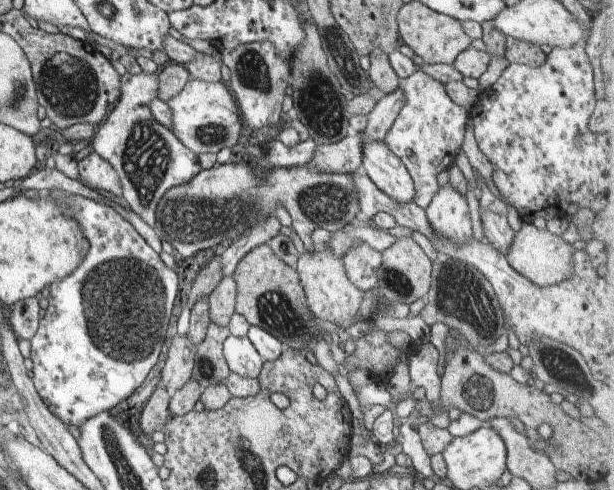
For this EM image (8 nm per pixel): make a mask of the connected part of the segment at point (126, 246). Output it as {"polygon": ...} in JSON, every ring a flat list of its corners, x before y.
{"polygon":[[63,190,48,191,50,200,58,202,62,213,65,214,65,208,68,208,70,218,78,222,80,230,89,238,90,248,86,258,70,276,56,280,50,286,48,308,30,339,34,374,31,379,51,413,65,425,79,428,88,418,100,412,109,412,116,404,126,400,146,380,162,350,164,332,178,292,178,280,176,272,164,264,160,255,114,208]]}

